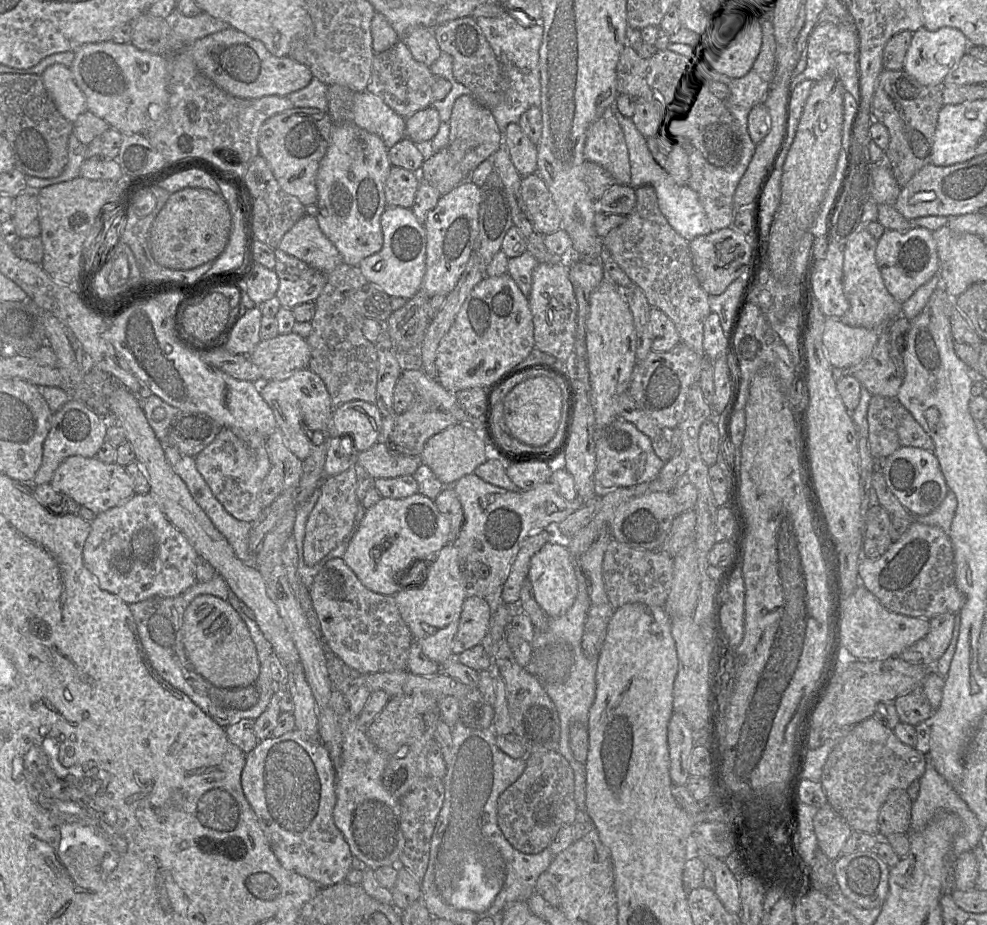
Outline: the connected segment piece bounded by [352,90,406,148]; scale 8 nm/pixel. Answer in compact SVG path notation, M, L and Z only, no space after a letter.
M369 91L354 94L352 122L379 136L387 148L405 136L405 118L397 114L380 97Z

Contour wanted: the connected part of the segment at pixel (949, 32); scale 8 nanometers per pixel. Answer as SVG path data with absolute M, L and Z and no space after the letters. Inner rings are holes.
M924 26L913 31L911 42L907 48L903 69L925 86L943 85L948 72L959 62L967 52L969 41L957 28L941 27L930 31Z

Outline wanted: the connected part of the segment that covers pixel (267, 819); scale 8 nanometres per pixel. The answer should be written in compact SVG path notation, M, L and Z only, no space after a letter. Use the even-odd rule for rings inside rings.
M294 729L278 738L268 737L259 741L256 747L246 754L245 765L241 773L241 786L248 803L258 819L260 828L263 831L271 850L284 868L308 878L319 887L329 887L346 880L346 876L351 869L353 856L343 834L336 827L333 820L333 810L336 803L336 774L328 750L320 740L309 739L300 731Z

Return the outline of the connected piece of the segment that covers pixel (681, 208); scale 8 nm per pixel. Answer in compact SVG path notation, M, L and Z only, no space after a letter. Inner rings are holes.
M615 103L610 107L623 129L627 144L631 168L630 185L635 189L643 185L652 186L656 192L661 213L669 225L687 242L692 241L698 236L712 233L697 193L688 185L677 184L675 182L675 175L672 174L665 163L655 154L650 147L649 139L639 132L632 118L621 114Z

